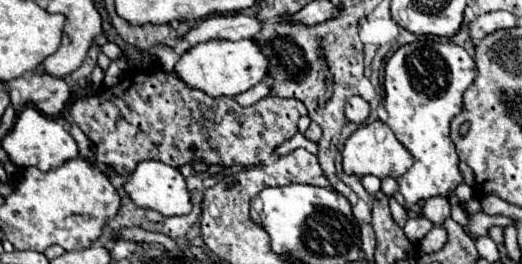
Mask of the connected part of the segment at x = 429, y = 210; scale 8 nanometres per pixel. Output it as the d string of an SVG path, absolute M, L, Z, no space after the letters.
M432 197L422 205L422 217L429 219L434 225L440 225L440 210L446 215L450 213L450 203L446 197Z

